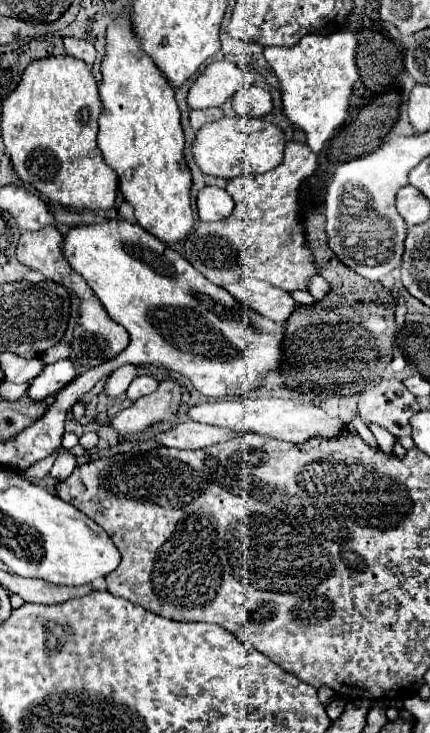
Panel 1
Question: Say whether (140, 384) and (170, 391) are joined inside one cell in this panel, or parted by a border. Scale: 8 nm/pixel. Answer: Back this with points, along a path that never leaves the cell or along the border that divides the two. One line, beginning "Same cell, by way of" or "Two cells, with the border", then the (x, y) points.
Two cells, with the border (134, 402), (138, 400), (138, 398), (155, 393), (155, 391), (158, 389), (160, 379)

